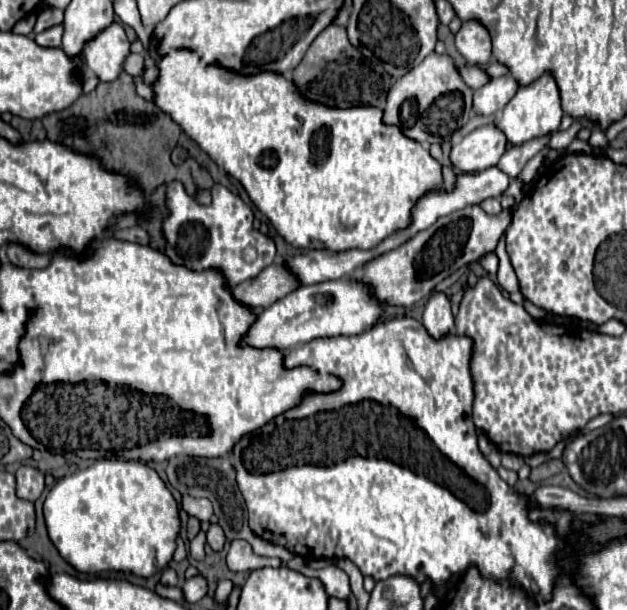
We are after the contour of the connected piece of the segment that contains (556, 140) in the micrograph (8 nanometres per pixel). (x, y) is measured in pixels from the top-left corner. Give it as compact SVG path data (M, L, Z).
M584 118L576 119L572 126L566 131L554 133L547 146L551 149L566 152L570 143L576 138L577 133L584 128L592 129L596 125Z

